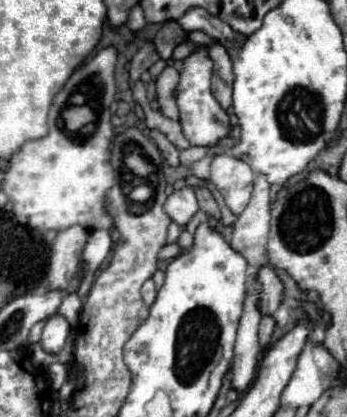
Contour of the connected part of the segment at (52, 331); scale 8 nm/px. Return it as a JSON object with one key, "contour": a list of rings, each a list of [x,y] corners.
{"contour":[[[54,314],[46,320],[46,326],[42,330],[42,338],[40,338],[40,344],[46,352],[50,354],[60,354],[60,350],[64,348],[64,342],[70,334],[70,324],[64,316],[60,314]]]}

